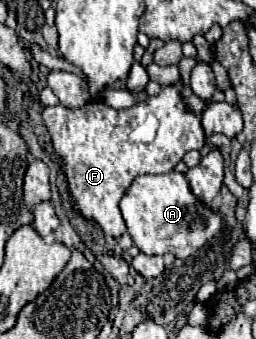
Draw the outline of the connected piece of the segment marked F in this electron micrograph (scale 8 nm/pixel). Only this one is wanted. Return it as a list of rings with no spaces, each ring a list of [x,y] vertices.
[[[180,82],[164,86],[158,96],[126,110],[114,110],[100,100],[90,100],[80,108],[66,108],[62,104],[44,108],[42,118],[52,136],[54,150],[64,160],[76,208],[114,238],[126,232],[118,202],[132,180],[140,174],[172,172],[186,152],[202,150],[204,146],[200,118],[186,110]]]

